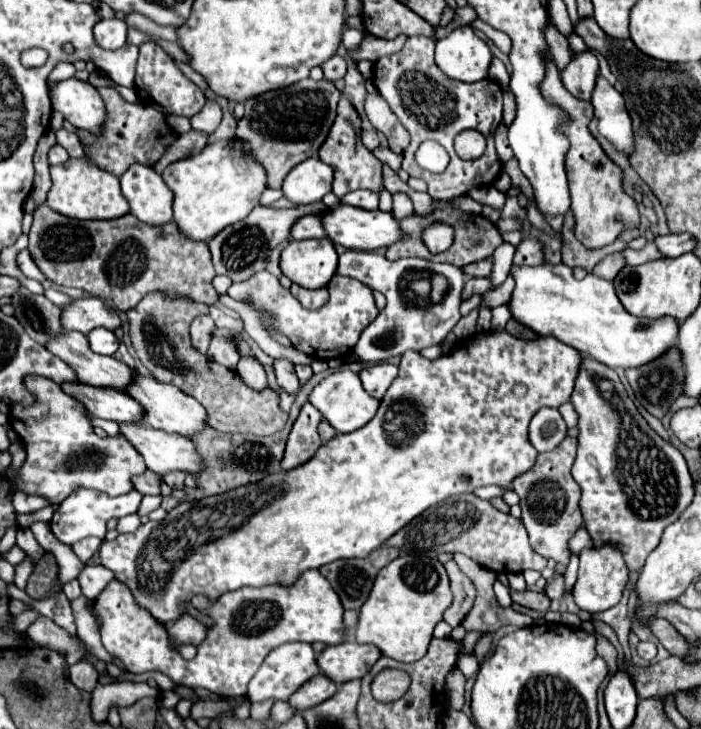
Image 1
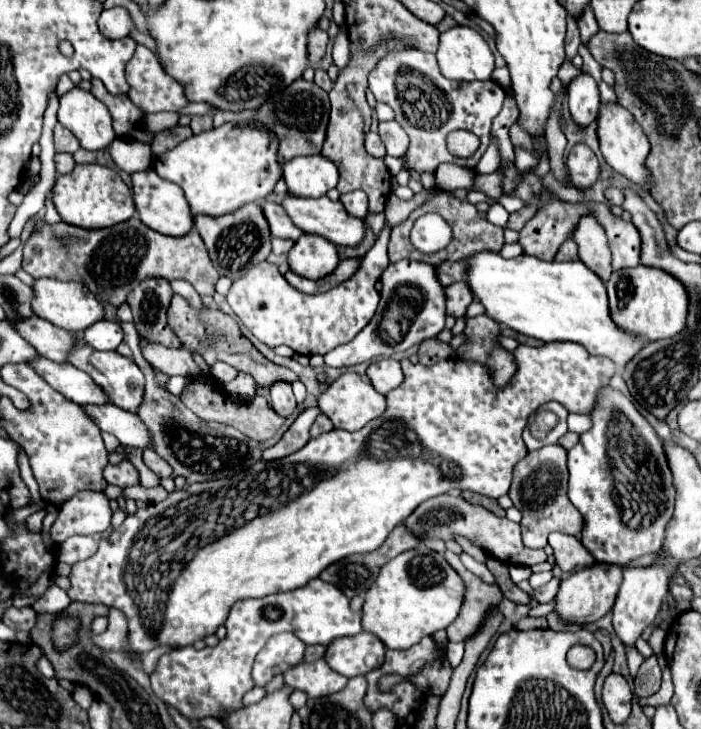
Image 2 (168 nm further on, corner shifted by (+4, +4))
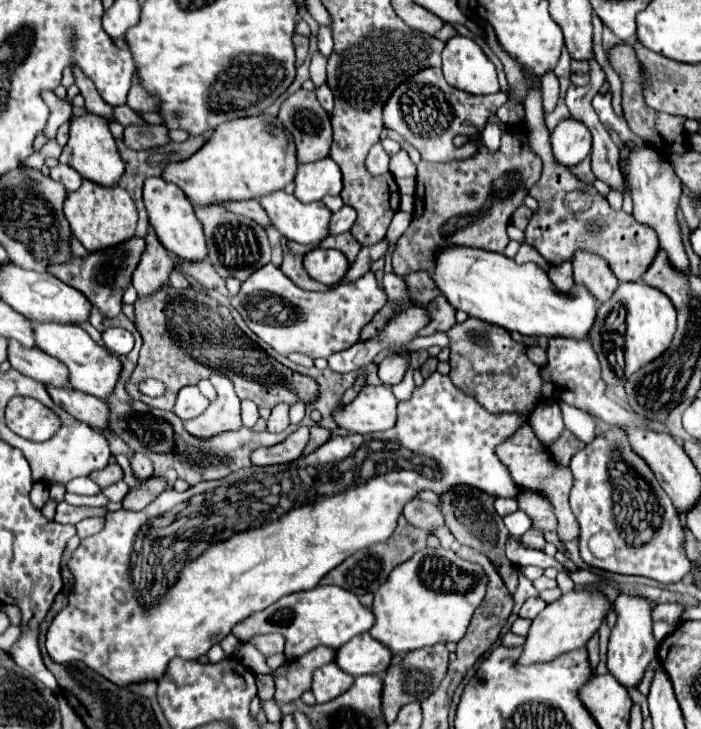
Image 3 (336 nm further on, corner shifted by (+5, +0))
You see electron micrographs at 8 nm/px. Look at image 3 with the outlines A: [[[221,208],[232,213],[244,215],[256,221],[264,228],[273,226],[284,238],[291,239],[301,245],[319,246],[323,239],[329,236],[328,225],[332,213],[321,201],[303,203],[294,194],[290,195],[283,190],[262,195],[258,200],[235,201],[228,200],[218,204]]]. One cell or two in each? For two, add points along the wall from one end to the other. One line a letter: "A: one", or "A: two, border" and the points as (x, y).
A: two, border (258, 200), (266, 213), (271, 225)

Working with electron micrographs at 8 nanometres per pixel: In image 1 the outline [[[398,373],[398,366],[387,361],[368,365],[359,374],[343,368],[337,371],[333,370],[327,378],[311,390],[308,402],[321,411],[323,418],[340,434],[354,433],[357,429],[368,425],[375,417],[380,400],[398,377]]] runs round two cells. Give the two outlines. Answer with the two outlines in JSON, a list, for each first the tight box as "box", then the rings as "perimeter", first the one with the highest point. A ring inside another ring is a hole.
[{"box":[359,361,399,400],"perimeter":[[[387,361],[368,365],[367,368],[359,372],[359,378],[365,391],[375,399],[381,400],[385,396],[389,386],[398,377],[399,369],[397,365]]]},{"box":[308,370,380,434],"perimeter":[[[333,370],[329,376],[317,384],[309,394],[308,402],[323,414],[329,424],[340,434],[354,433],[364,425],[368,425],[377,414],[380,400],[365,391],[359,374],[351,370]]]}]

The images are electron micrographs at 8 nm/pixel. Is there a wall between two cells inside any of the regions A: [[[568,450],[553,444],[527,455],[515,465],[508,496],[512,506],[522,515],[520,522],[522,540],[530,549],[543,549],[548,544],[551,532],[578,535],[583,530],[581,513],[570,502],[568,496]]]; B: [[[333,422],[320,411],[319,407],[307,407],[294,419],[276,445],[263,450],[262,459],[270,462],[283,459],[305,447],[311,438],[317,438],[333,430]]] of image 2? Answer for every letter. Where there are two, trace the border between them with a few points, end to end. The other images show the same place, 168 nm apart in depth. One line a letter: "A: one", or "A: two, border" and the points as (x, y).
A: one
B: two, border (322, 412), (314, 419), (310, 426), (309, 434), (312, 437)

